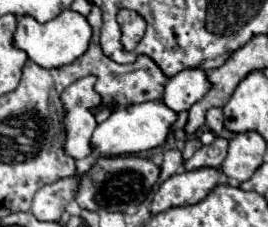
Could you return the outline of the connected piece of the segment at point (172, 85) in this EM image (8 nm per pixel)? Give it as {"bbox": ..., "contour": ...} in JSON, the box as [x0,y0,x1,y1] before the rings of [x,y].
{"bbox":[162,69,210,111],"contour":[[[184,69],[168,79],[162,93],[162,103],[170,107],[172,111],[188,111],[196,101],[200,101],[206,91],[210,89],[210,83],[206,79],[206,73],[200,69]]]}

